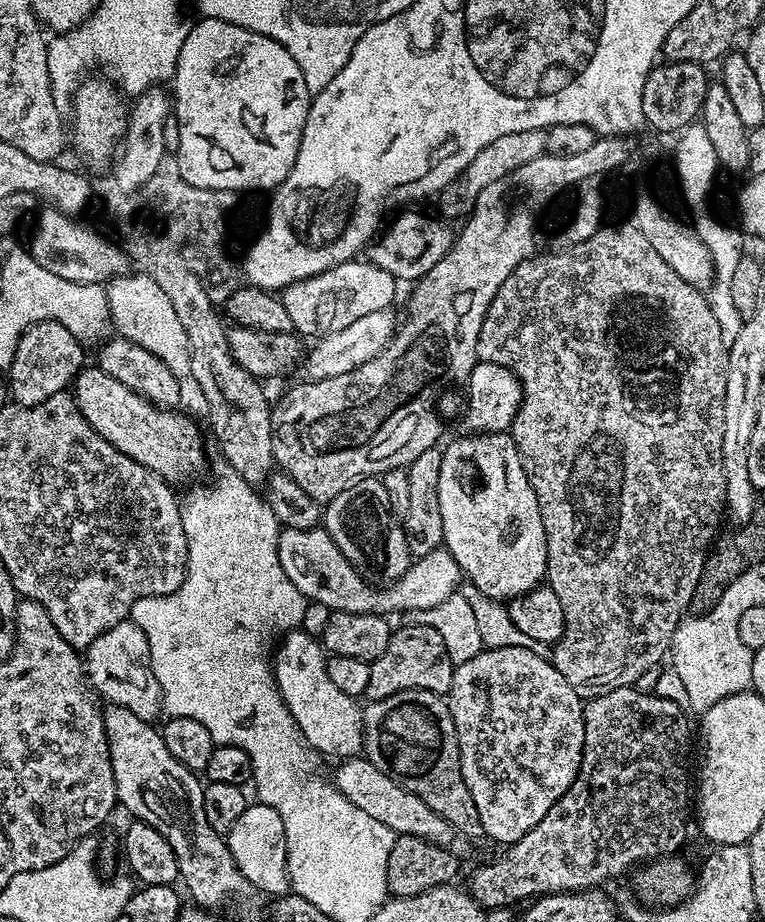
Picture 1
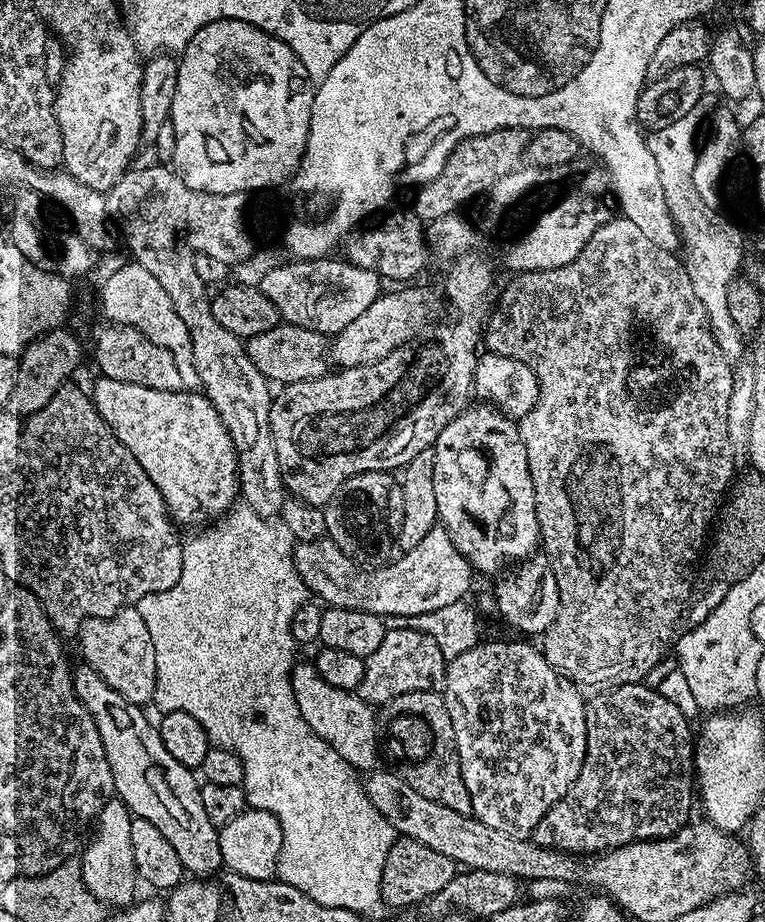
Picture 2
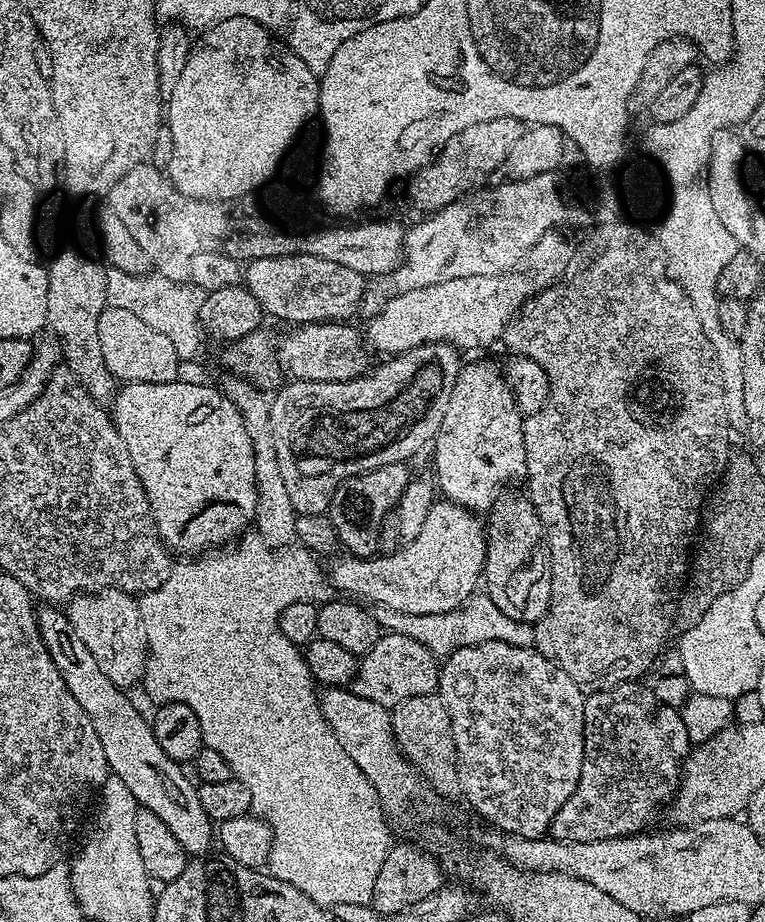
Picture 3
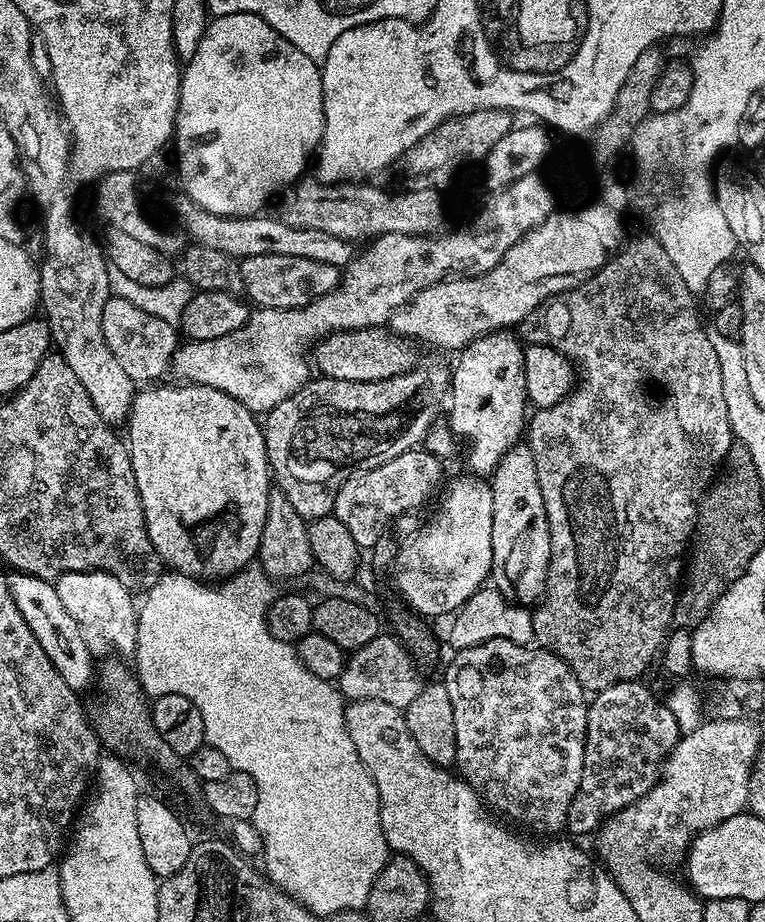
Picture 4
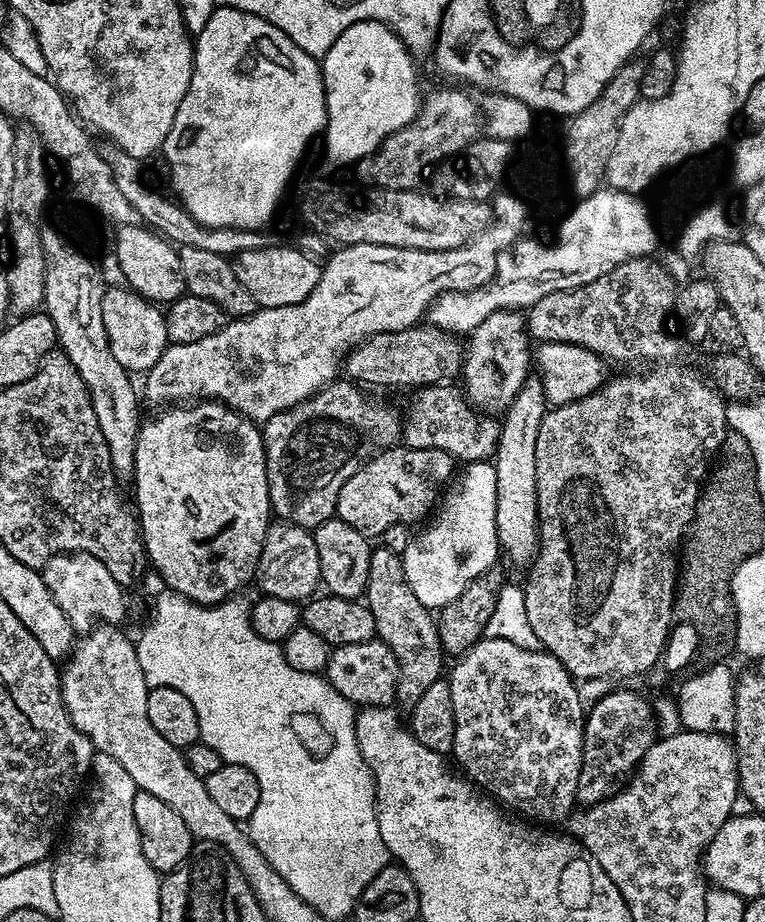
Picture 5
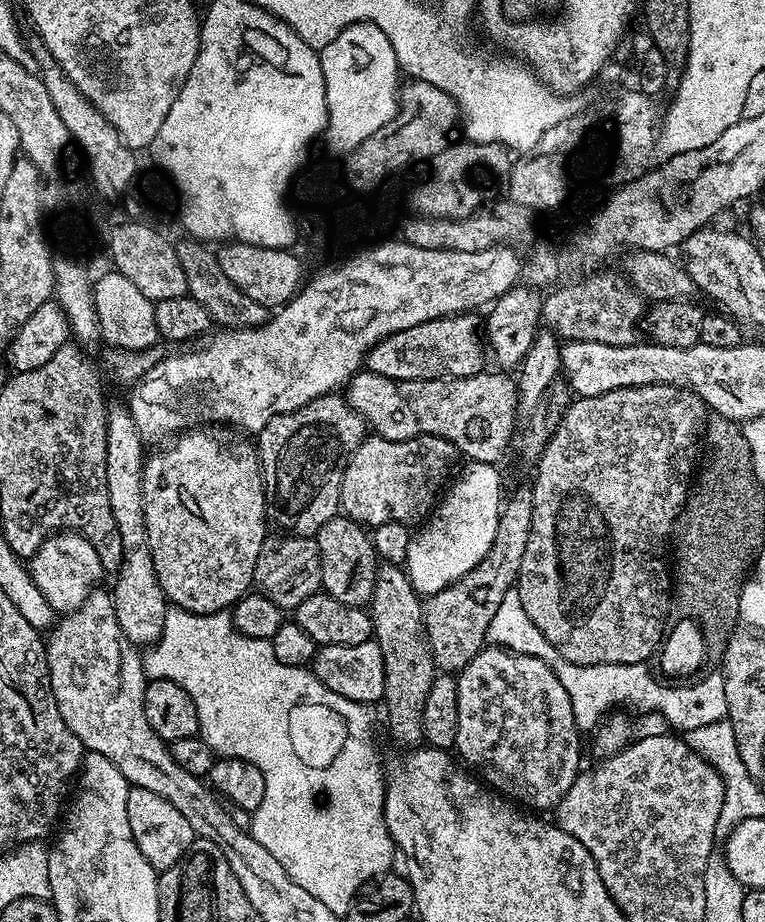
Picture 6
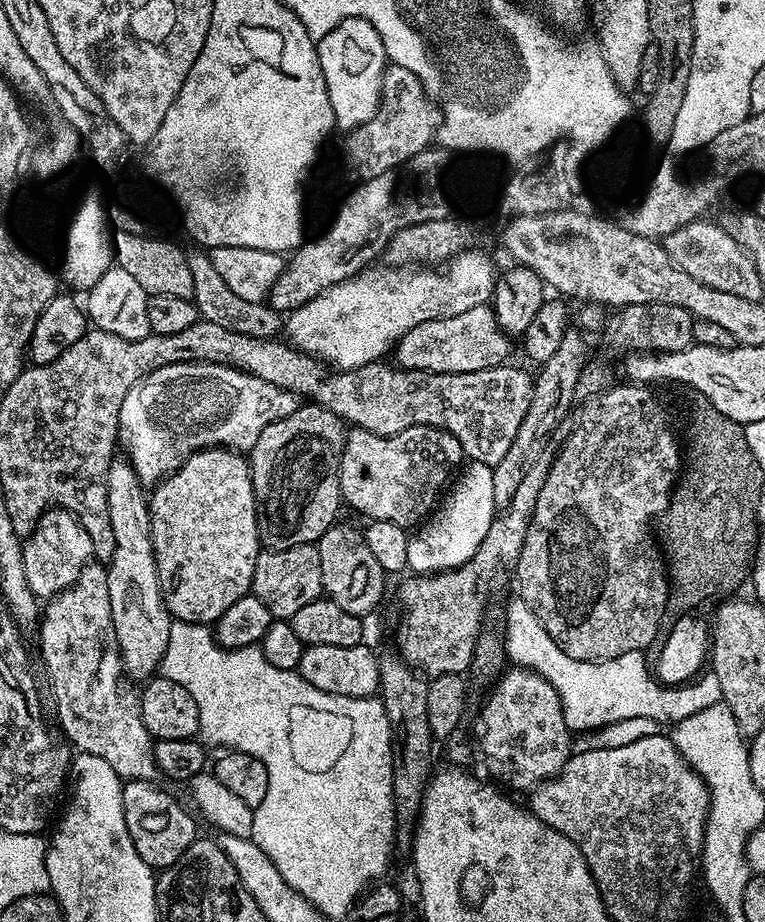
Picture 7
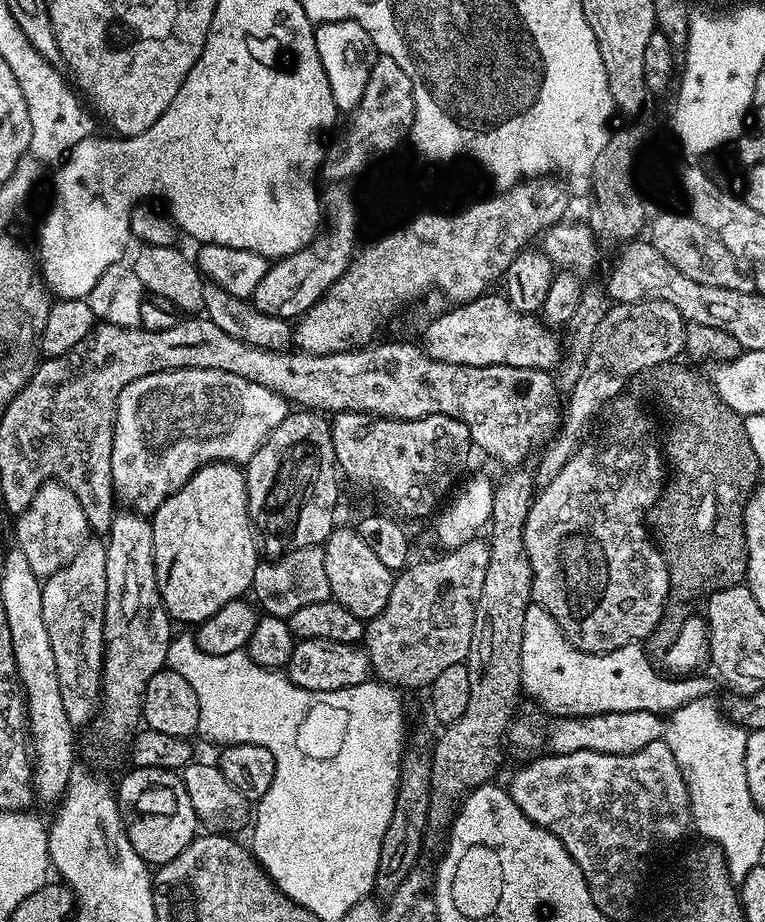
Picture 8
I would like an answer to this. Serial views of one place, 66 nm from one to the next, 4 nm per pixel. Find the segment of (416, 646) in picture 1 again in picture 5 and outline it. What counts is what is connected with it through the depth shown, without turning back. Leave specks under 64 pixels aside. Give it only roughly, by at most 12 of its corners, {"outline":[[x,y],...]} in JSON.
{"outline":[[377,638],[335,645],[326,679],[354,706],[397,703],[398,662]]}

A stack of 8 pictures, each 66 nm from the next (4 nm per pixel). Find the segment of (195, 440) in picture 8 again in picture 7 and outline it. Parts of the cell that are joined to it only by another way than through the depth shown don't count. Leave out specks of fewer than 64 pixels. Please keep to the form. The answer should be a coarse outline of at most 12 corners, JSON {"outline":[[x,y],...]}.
{"outline":[[171,364],[126,394],[141,484],[201,448],[251,453],[298,397],[228,364]]}

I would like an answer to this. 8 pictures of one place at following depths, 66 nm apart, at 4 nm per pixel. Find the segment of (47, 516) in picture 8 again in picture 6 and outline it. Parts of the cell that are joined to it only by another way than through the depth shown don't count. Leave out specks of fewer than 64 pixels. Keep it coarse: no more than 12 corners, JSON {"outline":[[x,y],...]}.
{"outline":[[49,535],[30,571],[53,613],[82,606],[105,575],[94,546]]}

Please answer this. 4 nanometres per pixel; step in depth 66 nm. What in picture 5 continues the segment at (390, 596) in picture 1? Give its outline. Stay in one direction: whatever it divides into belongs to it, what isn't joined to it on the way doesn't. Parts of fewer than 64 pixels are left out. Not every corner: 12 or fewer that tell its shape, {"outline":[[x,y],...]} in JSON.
{"outline":[[465,463],[402,553],[431,610],[502,556],[496,465]]}

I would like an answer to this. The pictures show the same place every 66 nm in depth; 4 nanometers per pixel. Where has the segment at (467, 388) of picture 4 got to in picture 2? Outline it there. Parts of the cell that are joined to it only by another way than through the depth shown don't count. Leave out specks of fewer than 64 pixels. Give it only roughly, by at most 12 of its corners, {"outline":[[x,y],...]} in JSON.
{"outline":[[499,408],[436,436],[439,523],[477,573],[541,543],[526,446]]}

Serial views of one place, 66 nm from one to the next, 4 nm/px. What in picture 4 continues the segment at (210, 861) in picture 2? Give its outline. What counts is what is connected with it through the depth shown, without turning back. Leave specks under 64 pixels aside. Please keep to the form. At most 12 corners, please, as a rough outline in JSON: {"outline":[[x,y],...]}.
{"outline":[[15,570],[8,589],[30,634],[78,694],[94,657],[55,583]]}

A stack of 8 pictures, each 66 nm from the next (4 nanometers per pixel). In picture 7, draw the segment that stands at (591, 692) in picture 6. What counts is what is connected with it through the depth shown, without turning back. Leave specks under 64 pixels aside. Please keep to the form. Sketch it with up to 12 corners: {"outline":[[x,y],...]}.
{"outline":[[513,598],[502,639],[513,665],[554,686],[566,726],[626,718],[675,726],[722,700],[711,670],[669,687],[644,652],[570,658]]}

